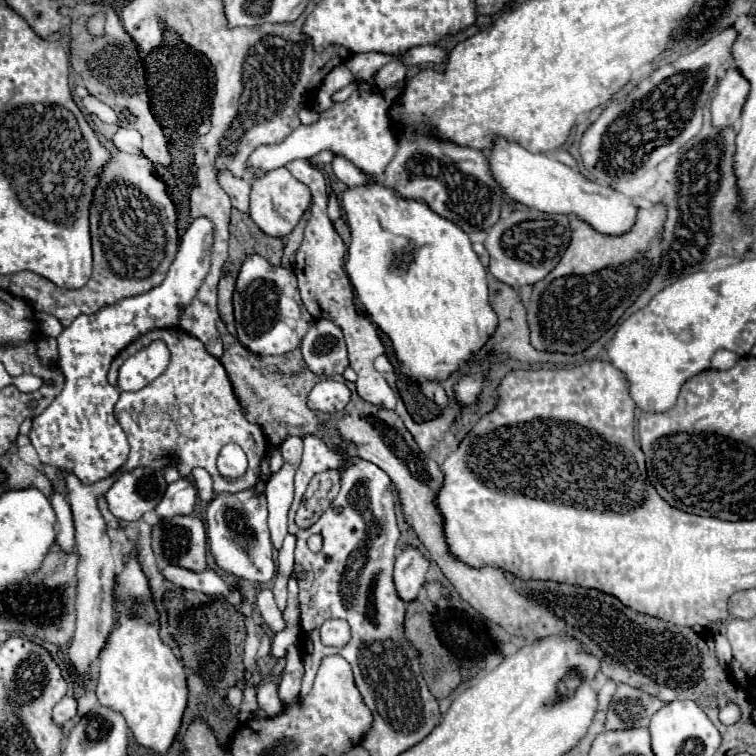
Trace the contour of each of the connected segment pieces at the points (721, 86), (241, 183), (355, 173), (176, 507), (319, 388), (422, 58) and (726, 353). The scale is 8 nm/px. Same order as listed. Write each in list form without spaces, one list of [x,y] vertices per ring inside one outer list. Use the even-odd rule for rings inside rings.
[[[728,68],[726,74],[718,80],[712,98],[712,124],[716,128],[736,126],[742,114],[742,104],[746,102],[746,92],[750,92],[750,84],[738,76],[738,68]]]
[[[218,172],[218,182],[222,190],[230,196],[232,206],[240,212],[248,212],[248,196],[250,196],[250,182],[246,178],[230,176],[230,172]]]
[[[334,156],[332,160],[332,170],[340,182],[344,182],[348,188],[356,188],[362,184],[370,184],[370,176],[366,176],[360,168],[354,168],[350,160],[342,160],[342,156]]]
[[[180,478],[168,484],[162,502],[156,506],[160,518],[172,518],[176,514],[190,514],[196,504],[196,488],[188,478]]]
[[[324,380],[324,382],[316,384],[307,398],[308,408],[318,410],[318,412],[328,412],[328,414],[336,414],[336,412],[344,410],[346,404],[348,404],[348,388],[342,382],[334,382],[334,380]],[[318,404],[330,404],[330,408],[318,406]]]
[[[416,46],[400,54],[402,64],[406,66],[424,66],[424,64],[438,64],[442,62],[446,52],[440,46]]]
[[[718,350],[714,354],[714,358],[712,358],[712,368],[716,368],[716,370],[728,370],[728,368],[734,366],[736,360],[738,360],[738,356],[734,352],[730,352],[730,350]]]

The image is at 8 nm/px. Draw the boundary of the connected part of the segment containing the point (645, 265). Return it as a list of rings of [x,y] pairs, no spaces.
[[[662,204],[652,206],[650,210],[638,210],[636,224],[628,234],[622,236],[604,236],[592,230],[580,218],[570,220],[572,238],[570,244],[560,258],[558,266],[540,282],[534,284],[528,310],[528,326],[530,326],[530,342],[540,352],[562,352],[562,354],[578,354],[584,352],[590,344],[594,344],[602,334],[606,334],[618,318],[626,312],[626,308],[640,296],[640,292],[648,286],[654,268],[660,264],[660,234],[662,222],[666,218],[666,208]]]

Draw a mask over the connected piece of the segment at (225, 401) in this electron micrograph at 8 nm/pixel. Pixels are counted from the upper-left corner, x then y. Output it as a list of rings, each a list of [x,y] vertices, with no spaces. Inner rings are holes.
[[[180,328],[148,332],[124,350],[142,350],[154,340],[166,342],[170,350],[170,364],[166,372],[138,392],[122,392],[114,408],[114,414],[130,442],[130,456],[124,470],[138,468],[140,464],[162,468],[170,462],[170,458],[176,458],[180,476],[188,476],[196,466],[208,470],[214,480],[214,492],[240,492],[254,486],[258,480],[258,462],[268,450],[268,440],[264,438],[260,426],[246,422],[220,360],[210,356],[200,340],[188,336]],[[228,442],[240,444],[250,458],[250,470],[238,480],[224,478],[216,468],[218,452]]]

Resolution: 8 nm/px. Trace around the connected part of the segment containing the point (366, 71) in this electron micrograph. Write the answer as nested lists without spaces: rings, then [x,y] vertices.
[[[368,52],[368,54],[352,54],[346,60],[348,70],[354,74],[356,80],[370,80],[384,64],[388,64],[394,56],[382,52]]]

